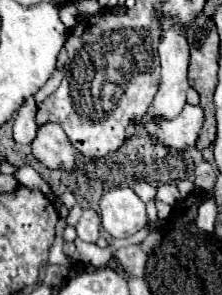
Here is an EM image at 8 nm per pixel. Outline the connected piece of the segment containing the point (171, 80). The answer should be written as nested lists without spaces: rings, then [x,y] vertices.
[[[171,25],[161,31],[159,39],[161,57],[161,85],[151,103],[151,113],[159,119],[173,119],[185,105],[189,89],[187,67],[189,67],[189,43],[183,35],[181,25]]]

